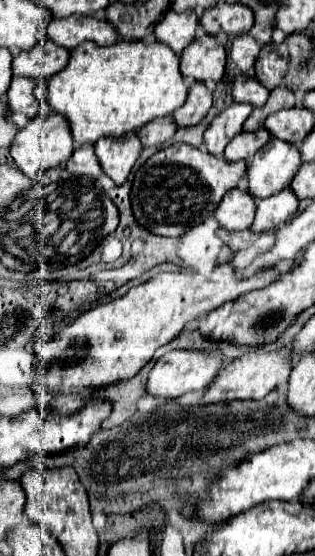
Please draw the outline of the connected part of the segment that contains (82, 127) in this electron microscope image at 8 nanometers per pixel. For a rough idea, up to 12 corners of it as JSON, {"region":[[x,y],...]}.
{"region":[[93,41],[33,94],[77,143],[171,115],[189,89],[163,43]]}

